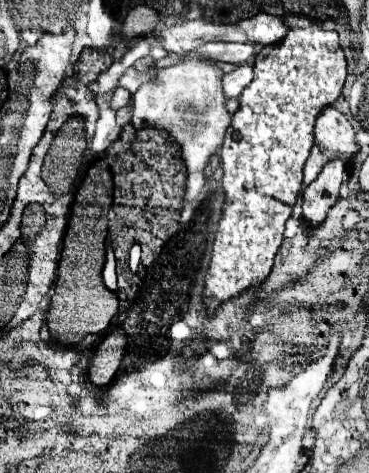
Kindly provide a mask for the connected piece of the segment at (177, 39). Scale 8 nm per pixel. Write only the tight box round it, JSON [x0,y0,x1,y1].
[156,19,230,55]

